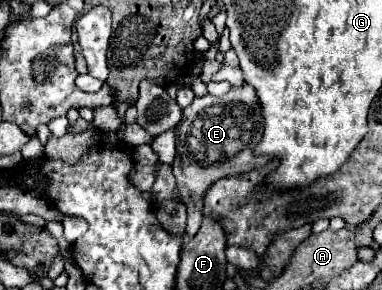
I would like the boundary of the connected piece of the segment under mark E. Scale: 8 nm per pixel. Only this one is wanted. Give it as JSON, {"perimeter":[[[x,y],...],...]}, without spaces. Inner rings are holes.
{"perimeter":[[[250,84],[242,88],[230,88],[224,96],[196,96],[190,106],[184,108],[184,116],[176,126],[176,162],[174,176],[178,180],[178,194],[189,210],[185,234],[194,237],[202,220],[202,198],[206,188],[214,184],[214,180],[250,172],[254,168],[262,168],[270,162],[268,156],[254,156],[256,144],[262,140],[264,124],[262,124],[262,108],[258,108],[258,96]]]}

